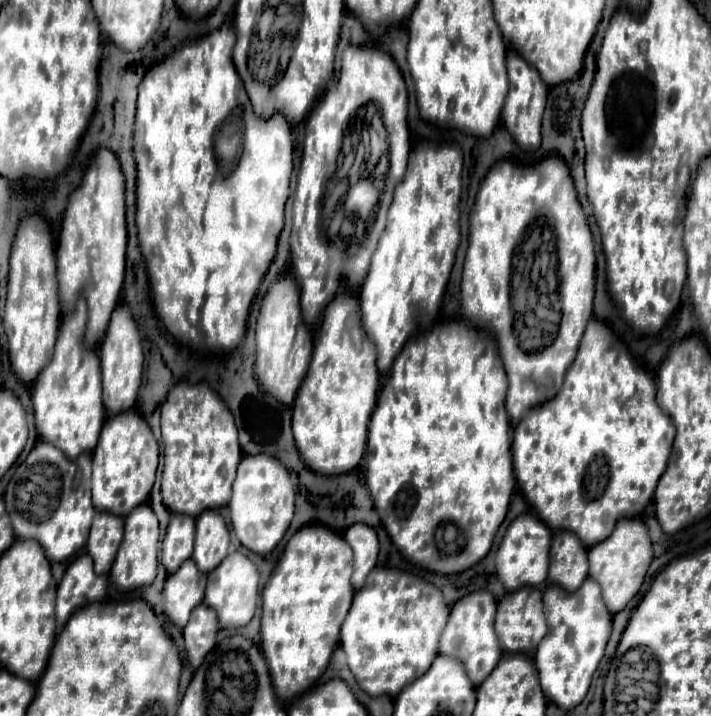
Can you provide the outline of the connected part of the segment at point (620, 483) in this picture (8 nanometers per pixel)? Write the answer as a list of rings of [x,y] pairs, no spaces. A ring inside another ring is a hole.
[[[591,319],[583,333],[579,353],[567,371],[557,397],[529,411],[513,431],[513,471],[517,485],[539,519],[551,529],[571,531],[583,547],[597,545],[611,535],[619,519],[639,517],[649,505],[659,477],[667,469],[675,439],[671,417],[657,405],[655,379],[641,369],[623,345],[613,345],[613,331]]]

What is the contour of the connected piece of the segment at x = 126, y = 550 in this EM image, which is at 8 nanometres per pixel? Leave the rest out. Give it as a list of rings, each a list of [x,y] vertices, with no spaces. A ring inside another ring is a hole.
[[[143,503],[139,507],[135,507],[127,519],[125,519],[125,537],[123,537],[123,545],[119,549],[119,555],[111,567],[111,583],[127,593],[133,589],[141,589],[141,587],[149,587],[155,581],[157,575],[157,543],[159,543],[159,523],[157,517],[153,513],[153,509]]]

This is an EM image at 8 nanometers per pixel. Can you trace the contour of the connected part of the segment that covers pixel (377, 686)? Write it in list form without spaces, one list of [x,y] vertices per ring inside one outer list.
[[[375,567],[367,577],[365,587],[355,593],[349,615],[341,627],[341,647],[347,653],[349,669],[355,675],[359,687],[371,697],[379,695],[397,697],[403,691],[403,687],[419,679],[431,667],[431,661],[439,653],[437,645],[445,629],[447,617],[449,605],[445,603],[441,591],[435,585],[405,571]]]

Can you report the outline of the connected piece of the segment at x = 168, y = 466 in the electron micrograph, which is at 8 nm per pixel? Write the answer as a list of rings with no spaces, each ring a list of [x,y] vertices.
[[[179,383],[169,391],[167,401],[161,405],[161,439],[163,439],[163,459],[165,469],[161,477],[161,495],[163,503],[171,513],[183,513],[197,517],[207,509],[225,507],[231,499],[231,485],[235,479],[237,465],[241,461],[241,447],[237,441],[235,421],[231,411],[225,407],[221,397],[211,391],[207,383]]]

